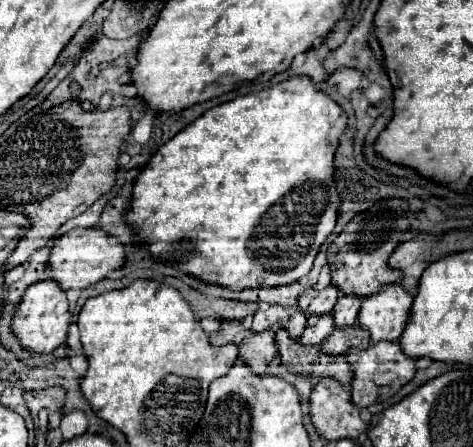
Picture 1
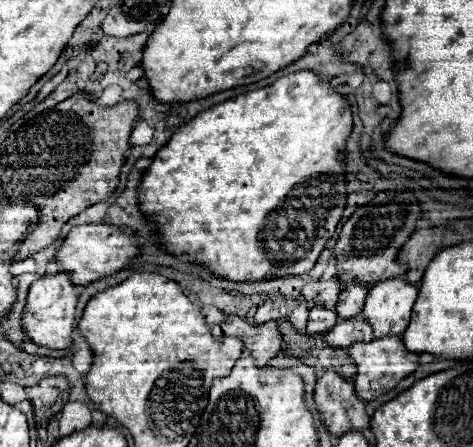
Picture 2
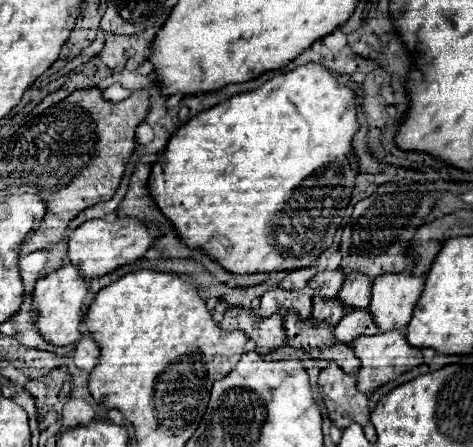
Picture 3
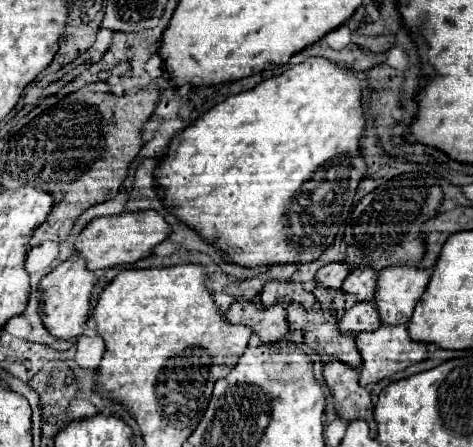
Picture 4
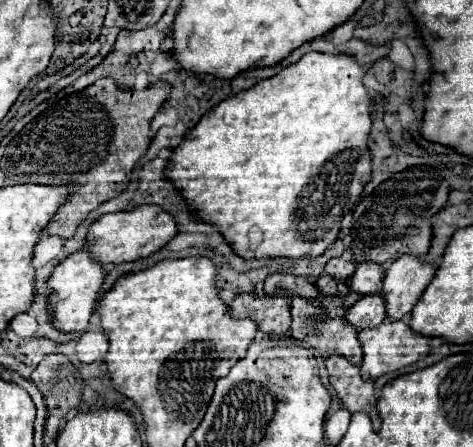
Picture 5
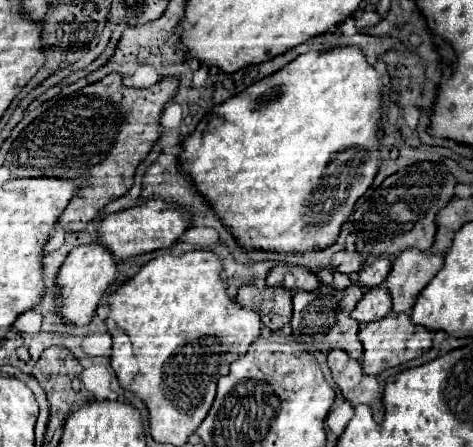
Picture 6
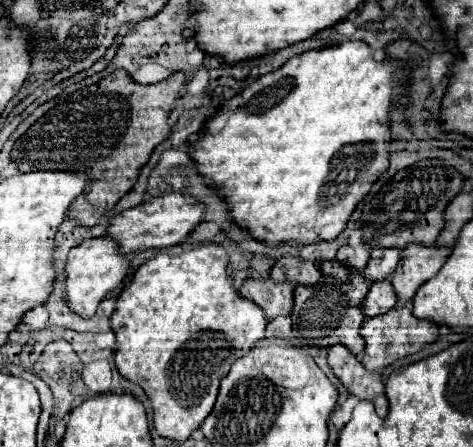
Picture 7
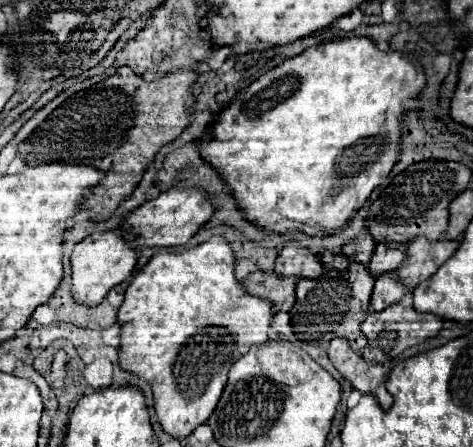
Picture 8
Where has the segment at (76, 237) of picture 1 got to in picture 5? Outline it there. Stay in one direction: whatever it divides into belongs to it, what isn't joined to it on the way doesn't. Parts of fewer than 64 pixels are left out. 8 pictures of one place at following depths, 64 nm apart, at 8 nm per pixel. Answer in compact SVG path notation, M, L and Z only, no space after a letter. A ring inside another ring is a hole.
M146 204L130 212L104 214L90 226L86 242L88 250L92 252L92 258L98 264L122 264L150 256L152 252L160 250L166 242L170 242L174 236L176 236L176 224L172 216L166 214L160 206Z

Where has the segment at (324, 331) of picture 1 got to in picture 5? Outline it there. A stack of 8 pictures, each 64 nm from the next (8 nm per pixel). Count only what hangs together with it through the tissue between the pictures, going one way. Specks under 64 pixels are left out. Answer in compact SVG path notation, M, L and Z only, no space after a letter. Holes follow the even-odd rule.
M318 276L316 278L316 288L326 296L346 296L348 290L350 290L346 282L334 280L330 276Z

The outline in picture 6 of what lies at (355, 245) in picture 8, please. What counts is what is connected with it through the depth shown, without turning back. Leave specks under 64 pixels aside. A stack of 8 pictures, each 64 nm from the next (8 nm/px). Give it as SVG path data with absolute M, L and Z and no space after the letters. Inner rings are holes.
M348 250L336 252L336 256L332 256L332 260L330 260L330 268L338 270L342 274L356 274L360 266L362 266L362 256L354 250L352 252L348 252Z

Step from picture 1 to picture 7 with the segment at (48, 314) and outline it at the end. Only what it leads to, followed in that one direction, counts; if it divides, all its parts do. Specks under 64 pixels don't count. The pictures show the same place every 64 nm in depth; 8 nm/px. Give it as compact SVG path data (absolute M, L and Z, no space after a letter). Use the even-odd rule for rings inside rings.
M92 238L84 240L80 246L68 252L68 262L64 268L66 274L66 300L68 308L78 316L94 316L98 304L108 292L112 292L128 272L128 258L118 254L118 246L110 238Z

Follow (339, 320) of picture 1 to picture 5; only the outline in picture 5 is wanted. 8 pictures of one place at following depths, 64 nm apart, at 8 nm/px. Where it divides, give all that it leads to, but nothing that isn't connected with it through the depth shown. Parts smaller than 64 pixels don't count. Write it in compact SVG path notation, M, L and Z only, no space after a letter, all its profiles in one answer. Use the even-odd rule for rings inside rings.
M364 262L364 264L360 264L356 268L354 276L350 276L346 280L346 284L350 286L350 290L358 292L360 296L368 296L372 292L380 292L382 276L384 276L384 266L372 264L372 262Z

